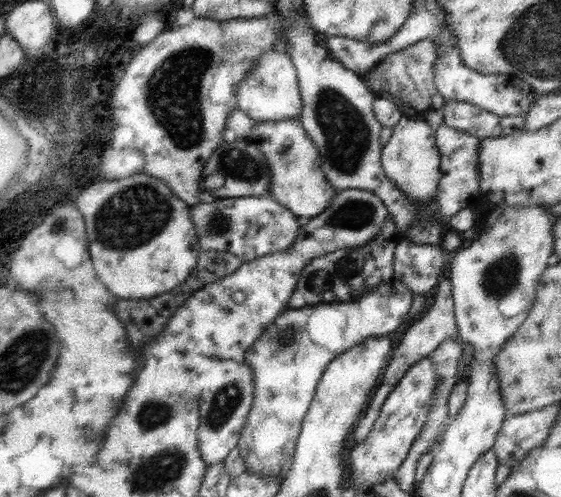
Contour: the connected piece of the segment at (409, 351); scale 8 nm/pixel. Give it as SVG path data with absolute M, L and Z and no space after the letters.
M440 280L433 291L433 294L434 303L432 306L426 308L426 310L418 317L418 321L415 321L410 327L408 327L406 333L402 336L400 344L398 344L398 346L392 351L393 355L391 356L390 363L383 372L384 376L380 379L374 398L372 398L367 409L352 430L353 438L356 442L362 442L368 436L370 429L378 419L382 403L386 400L390 391L400 382L405 371L407 371L415 362L430 357L433 350L436 350L438 345L446 339L458 339L463 348L466 347L467 343L459 338L456 319L454 318L452 283L448 282L448 280Z

